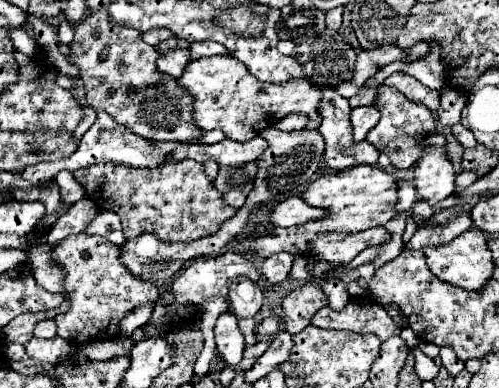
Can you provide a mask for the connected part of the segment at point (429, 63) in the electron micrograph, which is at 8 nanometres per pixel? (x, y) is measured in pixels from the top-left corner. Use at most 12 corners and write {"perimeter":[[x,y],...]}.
{"perimeter":[[435,40],[428,57],[394,61],[365,85],[376,88],[394,72],[408,73],[430,89],[444,87],[442,49]]}

